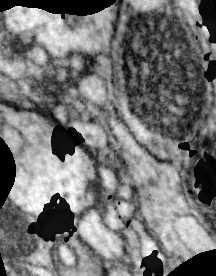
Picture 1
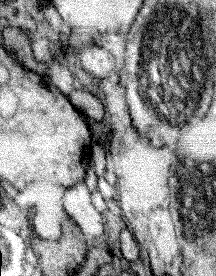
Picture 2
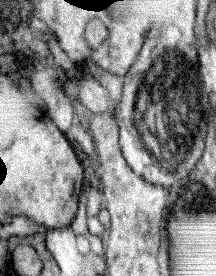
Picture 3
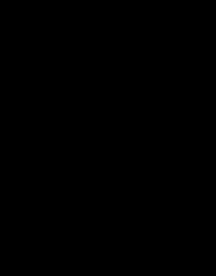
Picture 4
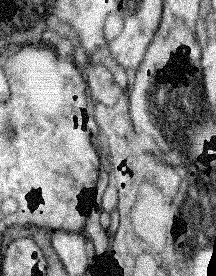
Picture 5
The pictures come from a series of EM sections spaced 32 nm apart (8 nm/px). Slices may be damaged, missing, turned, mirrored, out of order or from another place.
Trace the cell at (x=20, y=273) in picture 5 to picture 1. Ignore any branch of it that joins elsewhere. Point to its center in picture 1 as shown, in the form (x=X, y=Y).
(x=68, y=258)

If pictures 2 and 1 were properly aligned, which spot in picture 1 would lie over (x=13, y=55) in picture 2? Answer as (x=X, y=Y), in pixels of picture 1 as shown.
(x=2, y=95)

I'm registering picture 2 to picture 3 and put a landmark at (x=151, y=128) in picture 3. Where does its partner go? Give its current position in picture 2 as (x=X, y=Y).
(x=158, y=82)

